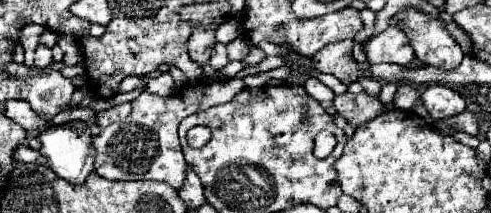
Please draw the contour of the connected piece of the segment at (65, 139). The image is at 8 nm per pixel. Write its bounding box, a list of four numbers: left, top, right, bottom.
[39,120,95,184]

